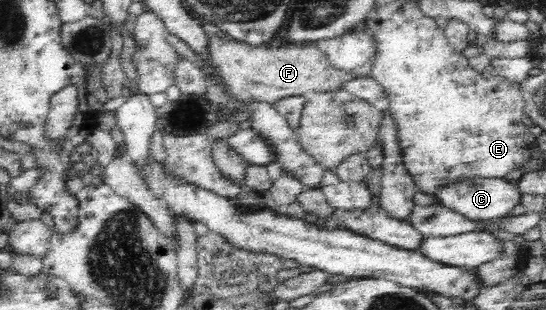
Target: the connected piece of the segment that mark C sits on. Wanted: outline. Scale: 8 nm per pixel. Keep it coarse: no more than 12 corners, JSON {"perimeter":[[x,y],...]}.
{"perimeter":[[467,179],[440,188],[440,205],[471,220],[504,218],[518,184]]}

